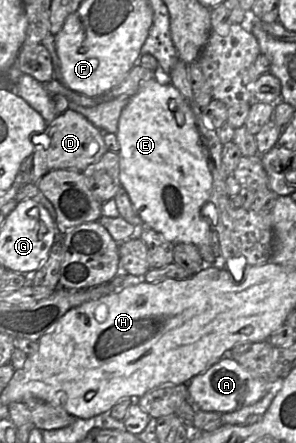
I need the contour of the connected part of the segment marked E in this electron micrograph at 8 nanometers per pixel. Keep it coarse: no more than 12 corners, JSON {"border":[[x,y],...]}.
{"border":[[170,82],[122,109],[119,180],[147,227],[212,263],[212,176]]}

